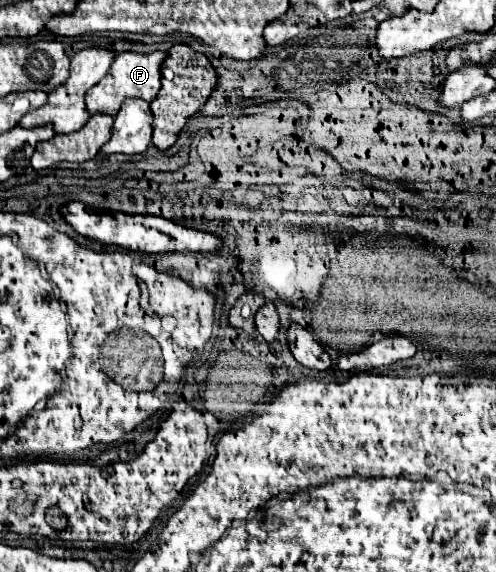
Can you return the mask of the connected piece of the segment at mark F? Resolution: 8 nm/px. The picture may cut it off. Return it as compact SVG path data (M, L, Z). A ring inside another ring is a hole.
M122 53L114 59L108 75L96 83L96 87L92 87L92 91L88 91L86 95L86 107L88 107L88 113L90 115L96 115L96 113L104 113L104 115L116 115L122 101L128 99L128 97L138 97L138 99L144 99L144 101L152 101L156 99L158 95L158 89L160 89L160 65L162 61L166 59L164 57L166 53L150 53L150 55L136 55L136 53Z

